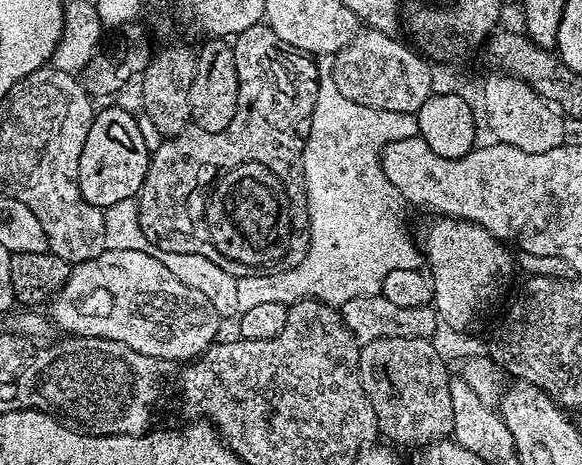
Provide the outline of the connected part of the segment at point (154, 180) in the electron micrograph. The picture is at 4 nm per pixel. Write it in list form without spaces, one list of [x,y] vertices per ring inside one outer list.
[[[267,24],[251,26],[245,32],[235,35],[234,48],[230,61],[235,64],[238,80],[238,105],[230,124],[222,132],[208,133],[200,126],[192,124],[178,134],[163,139],[157,149],[153,149],[146,172],[146,180],[138,195],[140,208],[139,233],[149,242],[149,247],[157,251],[178,252],[184,255],[209,255],[212,247],[203,235],[204,212],[207,206],[206,191],[213,185],[221,173],[241,169],[249,165],[264,166],[270,171],[283,174],[293,162],[299,163],[303,157],[304,142],[309,136],[312,123],[313,97],[300,94],[288,80],[286,68],[280,58],[285,51],[284,42]]]

